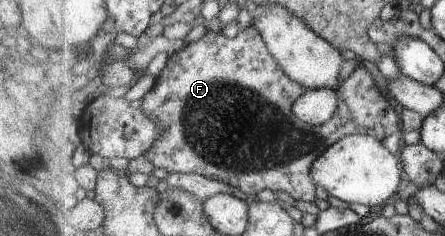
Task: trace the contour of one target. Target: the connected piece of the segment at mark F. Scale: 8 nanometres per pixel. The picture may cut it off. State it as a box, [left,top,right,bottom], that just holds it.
[142,24,403,202]

